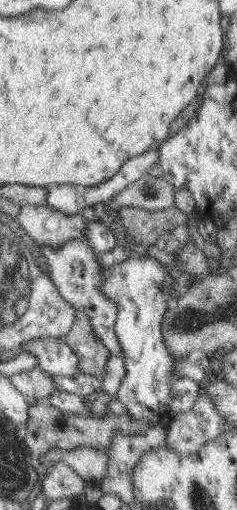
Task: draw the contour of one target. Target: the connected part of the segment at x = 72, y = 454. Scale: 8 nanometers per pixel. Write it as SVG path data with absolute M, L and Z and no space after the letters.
M107 447L96 450L95 448L75 448L75 450L59 450L54 448L41 461L44 466L51 467L63 461L65 465L81 476L86 485L101 481L108 472L109 450Z

